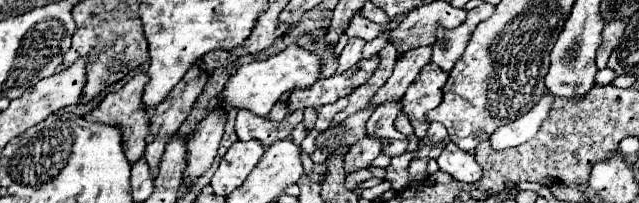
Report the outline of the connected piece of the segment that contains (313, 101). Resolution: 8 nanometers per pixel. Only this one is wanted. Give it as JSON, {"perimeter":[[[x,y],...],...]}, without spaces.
{"perimeter":[[[374,54],[370,58],[362,58],[354,68],[350,68],[350,72],[334,74],[330,78],[320,78],[310,88],[290,92],[288,112],[294,112],[298,108],[302,110],[306,106],[320,108],[324,104],[336,102],[338,98],[346,96],[352,88],[362,86],[372,76],[372,70],[378,66],[378,62],[380,62],[378,54]]]}

